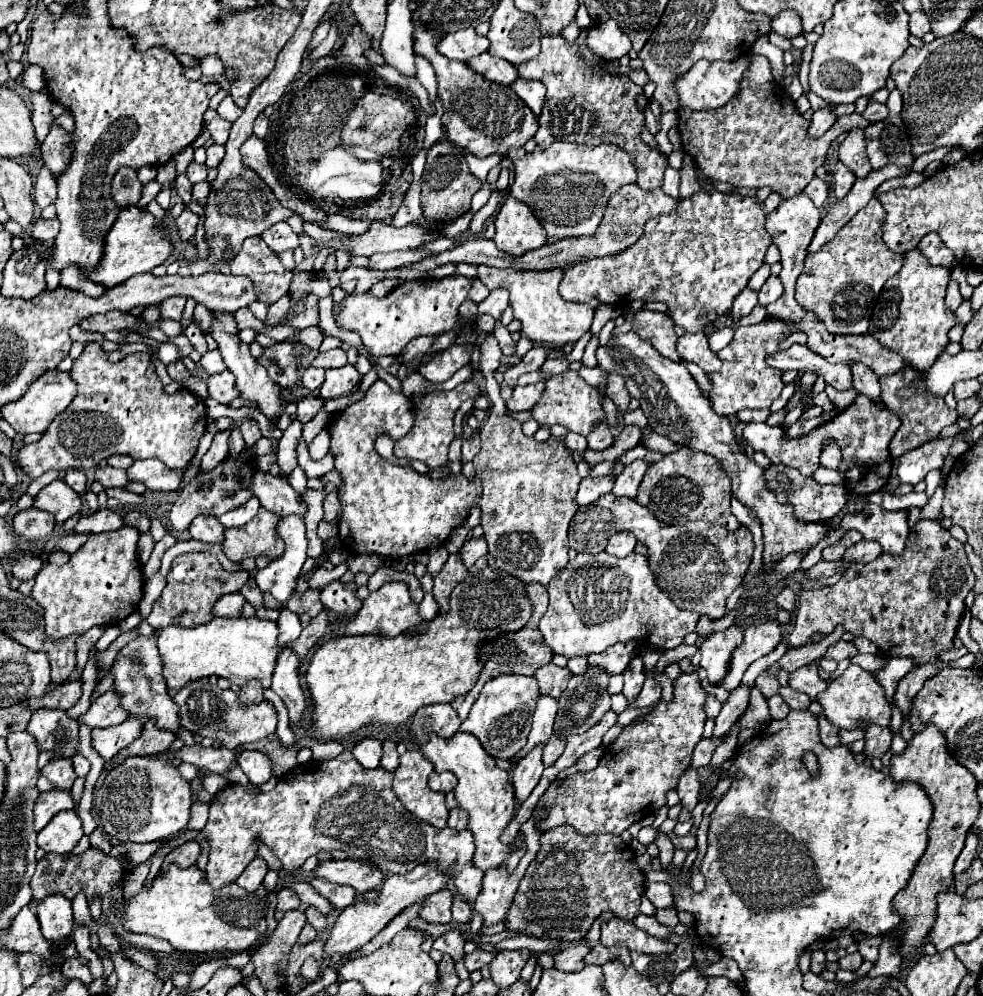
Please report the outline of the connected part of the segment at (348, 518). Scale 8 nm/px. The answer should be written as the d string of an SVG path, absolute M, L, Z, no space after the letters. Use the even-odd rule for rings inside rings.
M382 379L360 401L340 411L328 425L332 435L330 451L336 457L336 469L344 477L338 535L344 549L352 555L374 553L396 561L418 551L442 547L446 537L468 519L472 505L480 501L482 481L476 475L468 479L464 473L448 473L442 479L430 479L412 467L392 465L376 453L374 439L380 433L389 433L396 440L404 437L410 427L412 405L408 397L392 391Z

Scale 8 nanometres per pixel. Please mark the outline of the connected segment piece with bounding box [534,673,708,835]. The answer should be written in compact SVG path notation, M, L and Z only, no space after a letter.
M680 673L674 681L674 699L668 703L660 699L652 711L626 725L618 739L604 749L596 769L550 783L534 809L546 811L538 829L570 825L580 835L620 835L644 815L654 815L666 803L666 791L674 789L680 775L690 767L692 751L702 739L706 723L706 695L696 673Z

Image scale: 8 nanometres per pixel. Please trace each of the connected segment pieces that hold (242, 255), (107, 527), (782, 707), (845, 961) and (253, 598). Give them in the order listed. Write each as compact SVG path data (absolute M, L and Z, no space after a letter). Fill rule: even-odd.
M262 237L244 241L240 253L230 263L230 273L250 277L258 287L260 299L266 303L274 303L288 293L292 281L292 271L280 263L278 253L274 253Z
M111 509L98 511L94 515L81 517L75 525L74 533L101 533L119 529L123 525L122 516Z
M772 695L768 699L768 705L770 705L770 715L772 719L784 719L788 713L790 713L790 707L784 703L784 699L780 695Z
M852 953L852 955L844 955L844 957L840 957L838 959L838 965L840 965L840 969L848 969L848 971L854 971L854 969L858 969L860 965L862 965L862 955L860 953Z
M248 583L241 589L241 594L255 609L264 607L263 593L258 587L251 587Z

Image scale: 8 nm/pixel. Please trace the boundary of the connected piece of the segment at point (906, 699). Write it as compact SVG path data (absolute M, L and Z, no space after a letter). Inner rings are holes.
M930 663L930 665L924 665L924 667L916 667L912 669L900 683L898 683L898 689L894 693L894 705L898 709L902 709L902 715L908 715L910 713L910 705L912 705L912 699L916 697L916 693L922 689L924 681L928 681L930 677L934 677L944 665L942 663Z

